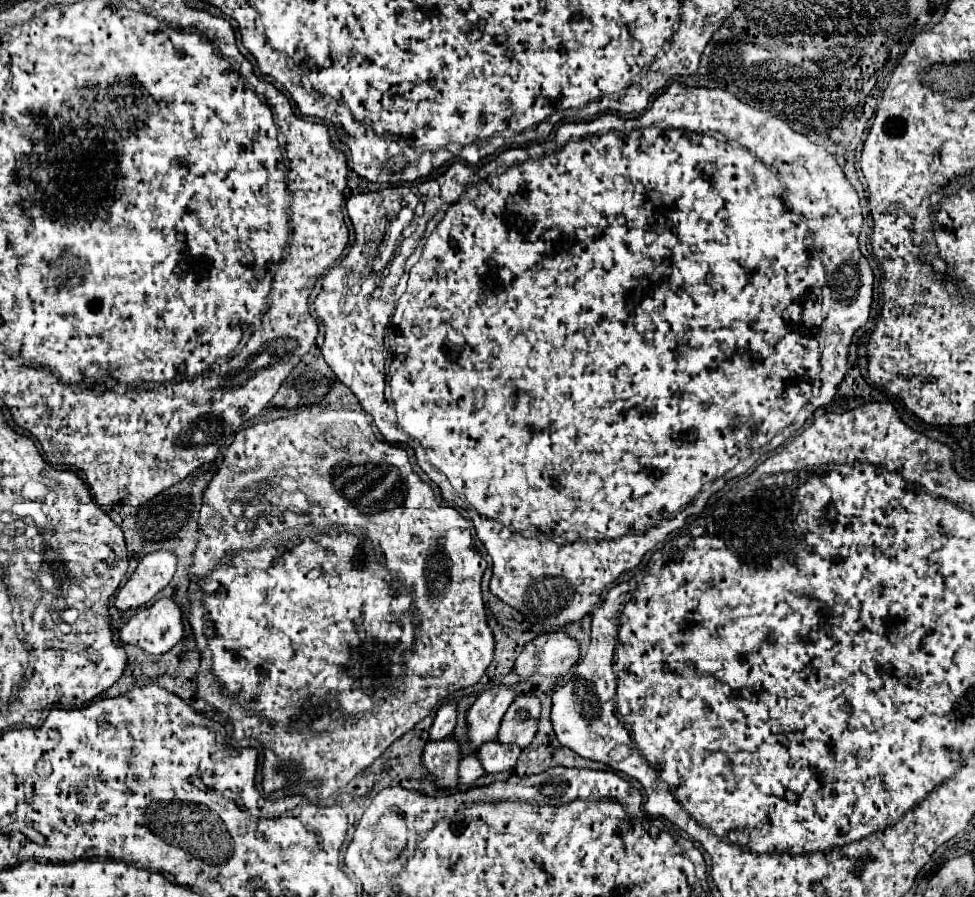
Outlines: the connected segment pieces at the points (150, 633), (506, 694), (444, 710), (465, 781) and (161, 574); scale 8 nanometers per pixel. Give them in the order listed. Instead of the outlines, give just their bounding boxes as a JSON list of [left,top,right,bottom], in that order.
[[120,599,184,655],[468,687,514,751],[428,701,456,741],[458,753,484,785],[114,551,178,611]]

